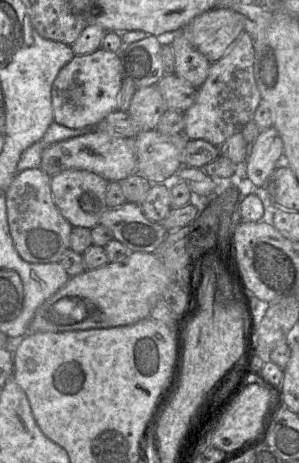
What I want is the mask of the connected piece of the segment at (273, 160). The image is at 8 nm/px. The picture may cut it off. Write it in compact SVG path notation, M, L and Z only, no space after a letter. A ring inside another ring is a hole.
M274 126L264 129L253 144L247 144L247 158L241 173L256 188L264 187L271 181L282 155L283 141L277 129Z

